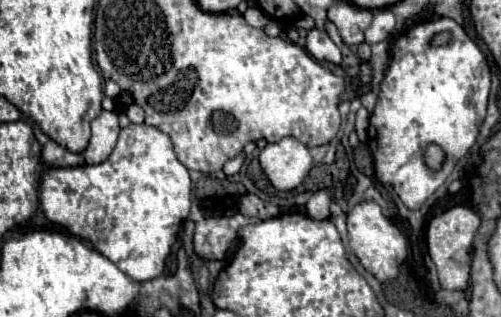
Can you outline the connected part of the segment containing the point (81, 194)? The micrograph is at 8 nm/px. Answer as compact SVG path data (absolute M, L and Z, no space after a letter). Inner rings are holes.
M129 124L119 132L117 146L107 162L97 166L45 170L41 176L39 202L51 222L65 226L79 238L87 238L129 278L145 282L163 272L165 258L191 208L191 180L187 168L177 160L167 134L147 124Z

